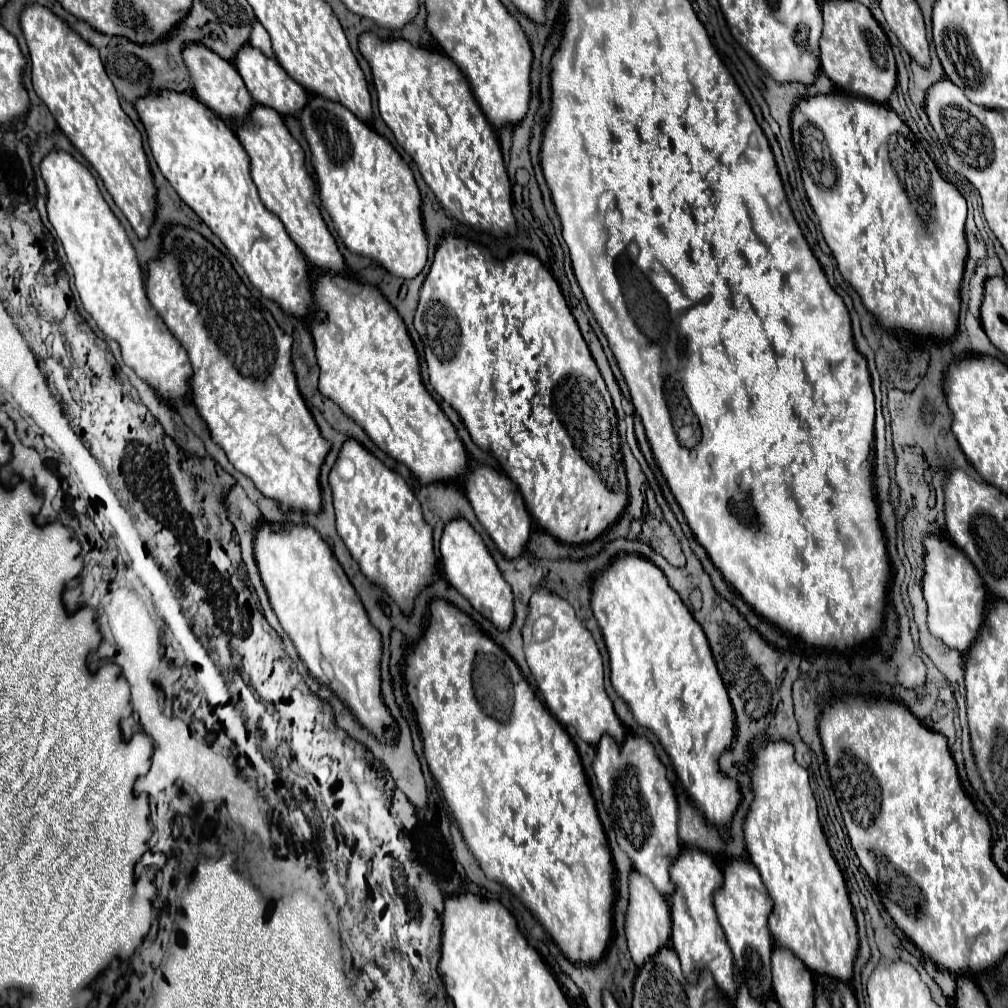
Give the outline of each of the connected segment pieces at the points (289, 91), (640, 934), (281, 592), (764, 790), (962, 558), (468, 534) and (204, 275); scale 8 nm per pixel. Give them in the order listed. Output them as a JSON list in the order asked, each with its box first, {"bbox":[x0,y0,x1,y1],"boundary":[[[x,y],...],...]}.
[{"bbox":[234,44,308,116],"boundary":[[[250,44],[242,46],[242,50],[236,54],[234,66],[236,66],[238,74],[242,76],[246,88],[250,90],[250,94],[252,94],[252,98],[254,98],[256,104],[274,108],[274,110],[276,110],[278,114],[282,114],[282,116],[298,116],[300,110],[306,106],[306,102],[308,102],[308,92],[306,92],[298,82],[294,82],[294,80],[286,74],[286,70],[284,70],[274,58],[264,56],[260,50],[252,48]]]},{"bbox":[626,870,670,966],"boundary":[[[636,870],[630,874],[630,906],[626,916],[626,938],[632,960],[642,966],[648,958],[652,958],[660,948],[670,942],[670,906],[662,894],[652,886],[652,882],[638,874]]]},{"bbox":[254,524,398,742],"boundary":[[[262,524],[254,542],[254,556],[270,604],[310,674],[328,686],[374,738],[394,742],[398,724],[386,708],[380,690],[382,636],[370,624],[330,546],[310,526],[282,530],[274,524]]]},{"bbox":[744,740,860,982],"boundary":[[[784,740],[768,742],[766,746],[758,748],[754,752],[754,766],[748,768],[748,772],[752,778],[754,800],[744,822],[746,850],[774,900],[770,912],[770,932],[774,936],[774,944],[788,948],[812,972],[828,974],[832,978],[848,982],[852,978],[854,960],[860,948],[858,928],[852,914],[852,904],[848,900],[844,876],[832,856],[832,850],[818,820],[816,800],[810,790],[808,772],[794,760],[794,748],[790,742]]]},{"bbox":[922,536,986,650],"boundary":[[[926,536],[926,570],[922,584],[928,604],[930,632],[954,650],[968,650],[984,620],[986,588],[974,566],[970,566],[966,554],[962,554],[962,550],[958,550],[958,546],[954,546],[950,540],[944,540],[942,544],[940,538]]]},{"bbox":[440,518,514,630],"boundary":[[[456,518],[444,526],[444,534],[440,538],[440,552],[442,552],[442,570],[446,580],[498,630],[508,630],[514,620],[512,590],[508,582],[502,578],[480,534],[464,518]]]},{"bbox":[146,226,330,512],"boundary":[[[184,226],[166,228],[164,254],[160,260],[148,264],[146,294],[166,328],[188,352],[194,368],[190,380],[194,404],[208,424],[212,440],[226,452],[234,468],[246,474],[264,496],[276,500],[282,510],[320,512],[322,496],[318,476],[330,442],[320,434],[316,420],[298,392],[290,358],[292,336],[278,328],[270,312],[268,318],[262,320],[262,310],[234,272],[230,260],[198,232]]]}]

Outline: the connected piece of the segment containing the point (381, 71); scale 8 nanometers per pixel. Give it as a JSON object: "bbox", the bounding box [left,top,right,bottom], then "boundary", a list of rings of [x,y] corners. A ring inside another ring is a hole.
{"bbox":[360,32,516,236],"boundary":[[[370,32],[360,36],[360,52],[372,68],[382,120],[394,132],[396,142],[410,154],[440,204],[452,216],[464,214],[464,210],[476,210],[472,214],[480,214],[480,226],[490,228],[492,236],[512,236],[516,232],[516,220],[512,214],[512,184],[504,168],[500,144],[460,68],[442,52],[412,46],[402,38],[380,40]]]}

